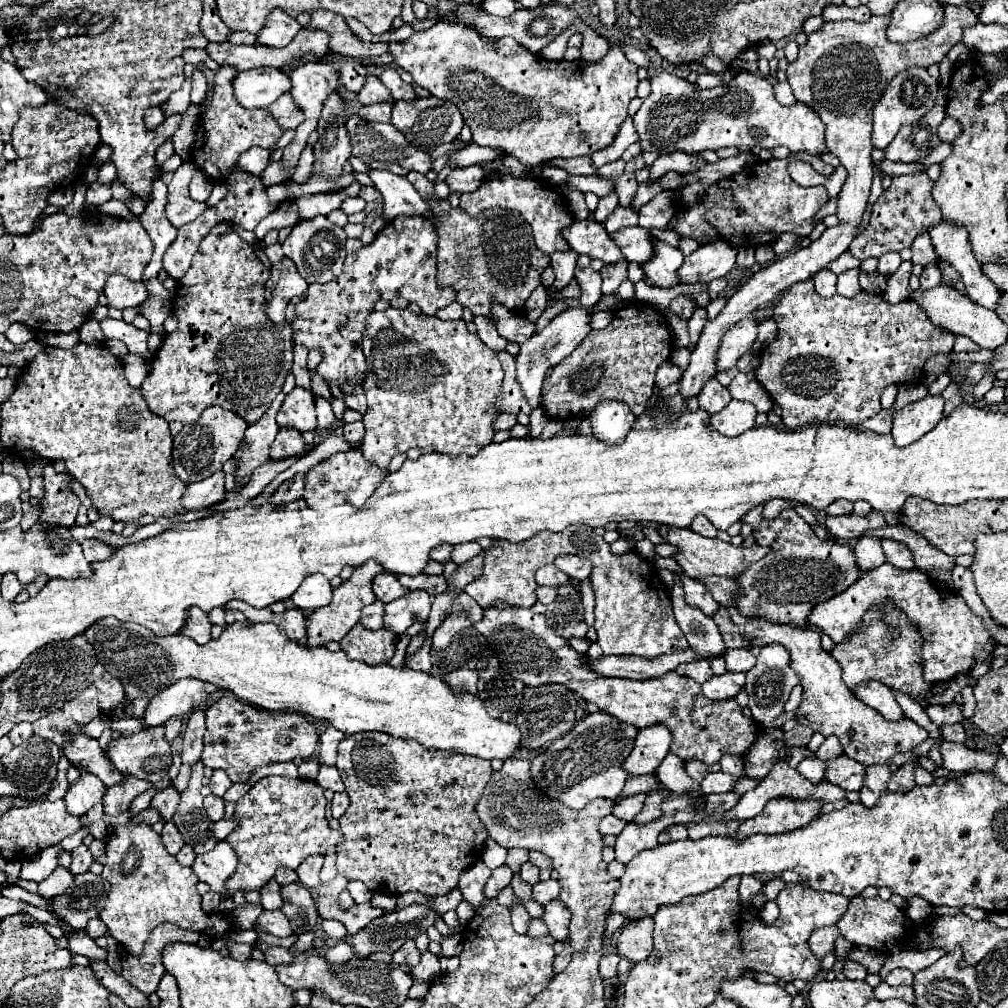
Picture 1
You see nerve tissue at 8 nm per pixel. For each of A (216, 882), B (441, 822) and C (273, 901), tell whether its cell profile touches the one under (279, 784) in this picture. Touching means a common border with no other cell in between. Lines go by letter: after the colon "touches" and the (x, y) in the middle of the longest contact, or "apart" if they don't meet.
A: touches (235, 867)
B: touches (343, 838)
C: touches (265, 883)

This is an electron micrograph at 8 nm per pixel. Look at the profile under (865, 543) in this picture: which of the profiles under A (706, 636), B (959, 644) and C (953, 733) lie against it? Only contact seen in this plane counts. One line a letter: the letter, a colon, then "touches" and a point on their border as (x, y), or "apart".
A: apart
B: touches (873, 568)
C: apart

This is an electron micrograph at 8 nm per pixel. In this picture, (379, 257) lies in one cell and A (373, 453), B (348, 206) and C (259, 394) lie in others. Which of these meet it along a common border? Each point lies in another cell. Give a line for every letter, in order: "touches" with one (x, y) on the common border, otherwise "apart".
A: touches (362, 348)
B: apart
C: touches (292, 333)

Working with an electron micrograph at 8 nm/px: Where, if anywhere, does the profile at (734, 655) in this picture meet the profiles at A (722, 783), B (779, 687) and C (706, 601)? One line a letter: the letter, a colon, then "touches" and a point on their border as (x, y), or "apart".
A: apart
B: touches (752, 666)
C: apart

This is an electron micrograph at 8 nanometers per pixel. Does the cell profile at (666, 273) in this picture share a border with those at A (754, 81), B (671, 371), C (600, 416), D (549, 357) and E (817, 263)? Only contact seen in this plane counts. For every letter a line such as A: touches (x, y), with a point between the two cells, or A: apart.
A: apart
B: apart
C: apart
D: apart
E: apart

